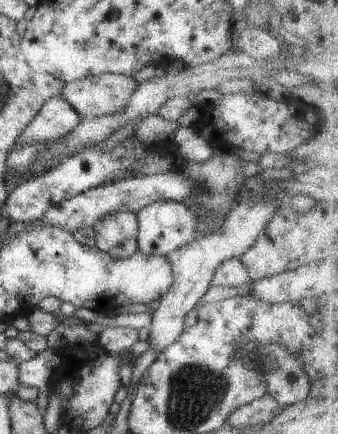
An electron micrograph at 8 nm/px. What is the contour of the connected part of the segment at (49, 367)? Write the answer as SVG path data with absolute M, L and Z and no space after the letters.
M46 347L32 359L20 362L17 367L19 387L34 386L37 388L37 398L34 402L42 415L44 415L47 405L48 379L59 365L59 355L53 349Z

